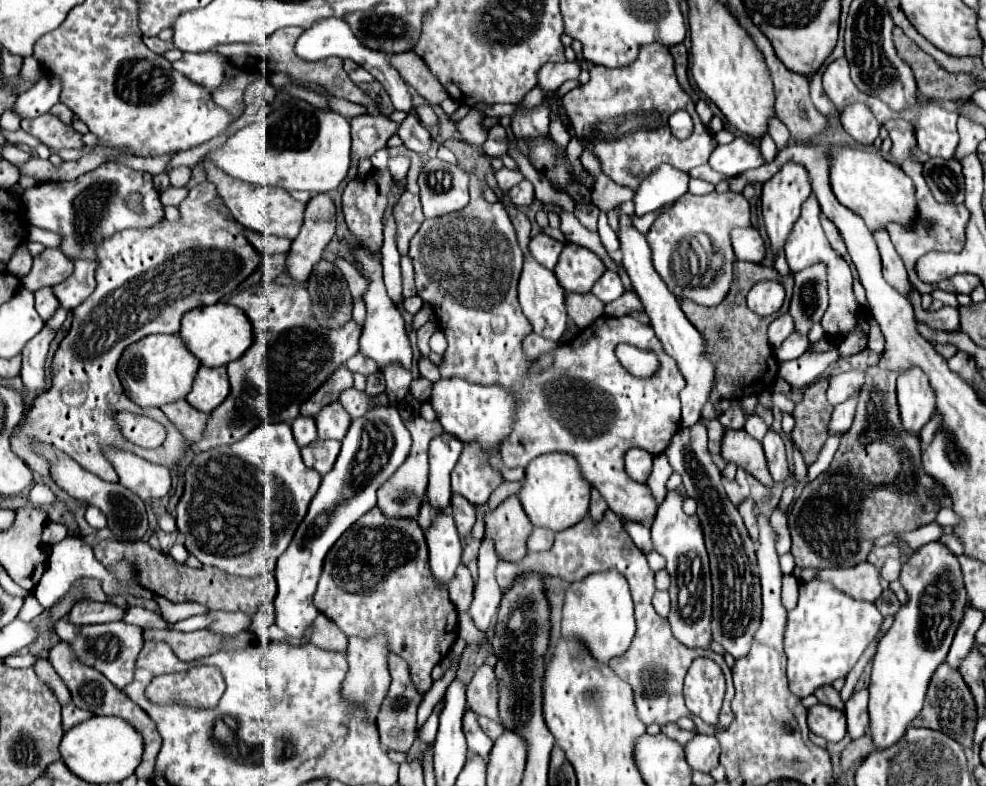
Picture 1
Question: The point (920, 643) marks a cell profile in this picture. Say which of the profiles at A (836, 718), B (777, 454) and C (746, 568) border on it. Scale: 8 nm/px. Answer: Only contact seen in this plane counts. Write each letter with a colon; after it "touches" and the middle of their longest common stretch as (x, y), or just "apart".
A: apart
B: apart
C: apart

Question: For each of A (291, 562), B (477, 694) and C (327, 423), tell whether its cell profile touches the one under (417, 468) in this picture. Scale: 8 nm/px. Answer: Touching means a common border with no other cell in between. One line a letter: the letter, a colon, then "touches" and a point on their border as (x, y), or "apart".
A: touches (400, 465)
B: apart
C: apart

